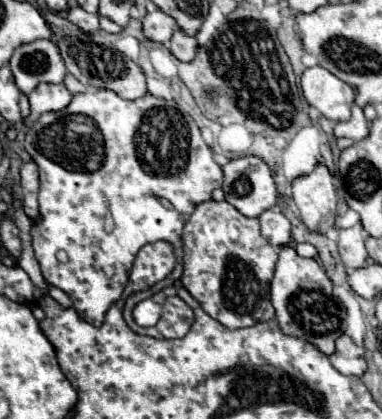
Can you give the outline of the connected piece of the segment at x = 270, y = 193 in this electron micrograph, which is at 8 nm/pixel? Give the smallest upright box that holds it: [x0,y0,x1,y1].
[224,156,278,218]

